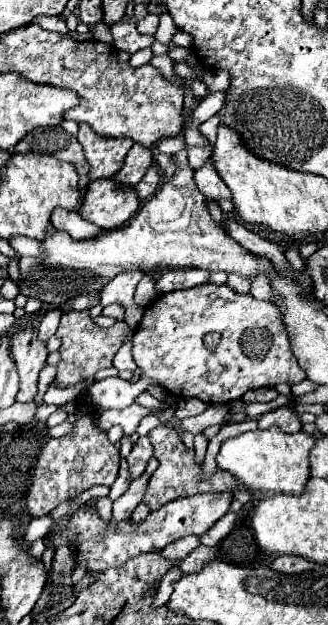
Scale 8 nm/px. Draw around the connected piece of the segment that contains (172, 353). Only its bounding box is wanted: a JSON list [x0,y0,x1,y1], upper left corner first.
[85,283,305,409]

